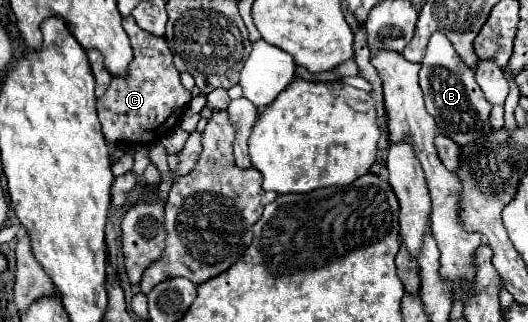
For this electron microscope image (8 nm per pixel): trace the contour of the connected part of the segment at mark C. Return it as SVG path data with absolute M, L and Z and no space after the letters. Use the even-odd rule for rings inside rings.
M126 16L122 26L130 36L134 60L130 62L130 74L126 78L112 78L106 94L98 98L98 118L102 122L102 132L108 142L158 142L178 124L192 96L180 82L180 72L172 64L172 52L166 40L142 30L132 16Z

